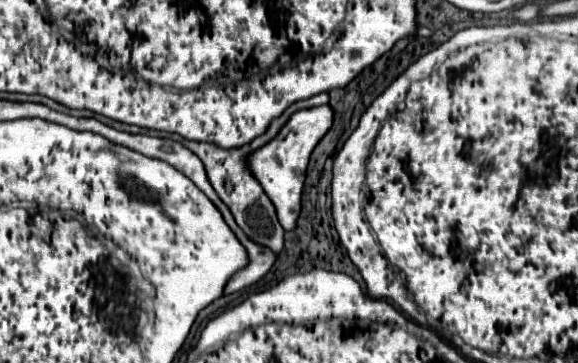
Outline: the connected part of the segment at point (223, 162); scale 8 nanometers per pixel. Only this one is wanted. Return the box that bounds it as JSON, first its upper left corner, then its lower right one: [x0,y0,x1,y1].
[172,93,328,253]

